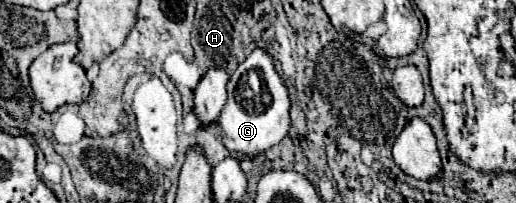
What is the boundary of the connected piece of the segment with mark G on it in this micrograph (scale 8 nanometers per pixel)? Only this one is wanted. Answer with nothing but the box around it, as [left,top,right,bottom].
[218,48,292,156]

